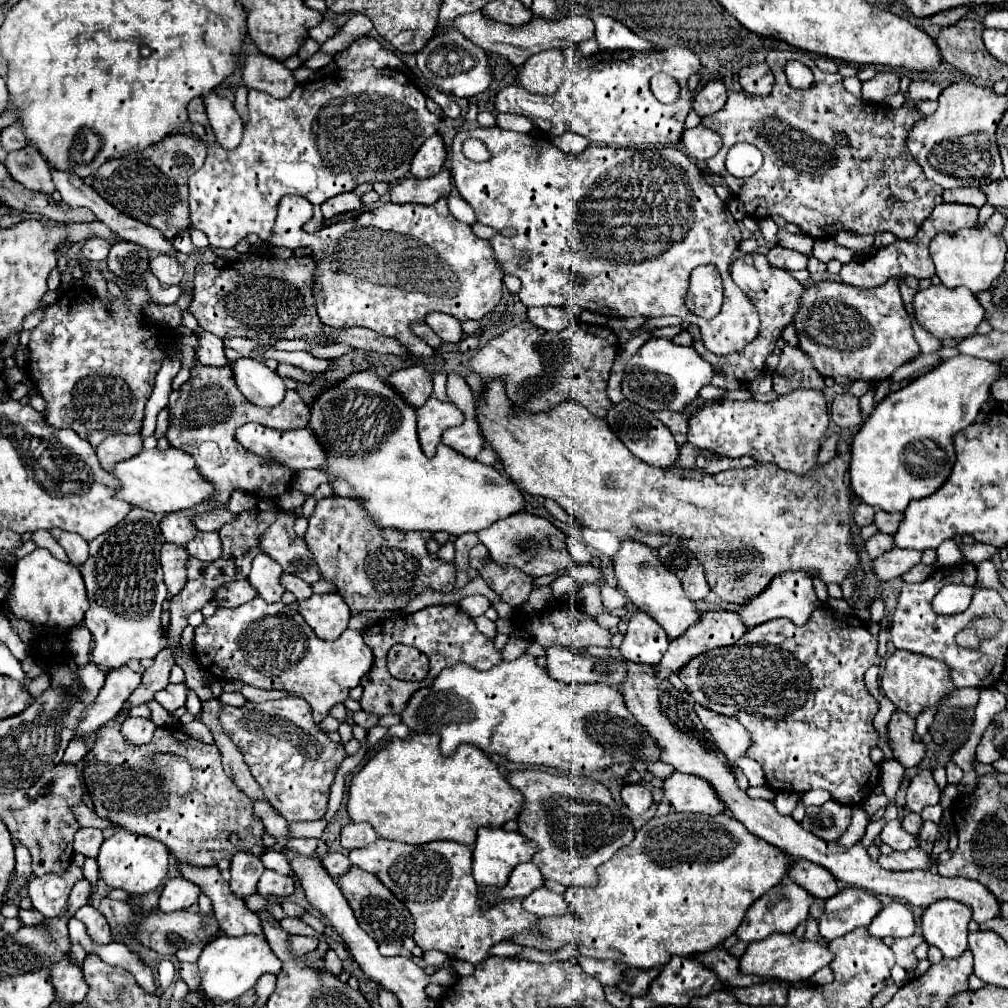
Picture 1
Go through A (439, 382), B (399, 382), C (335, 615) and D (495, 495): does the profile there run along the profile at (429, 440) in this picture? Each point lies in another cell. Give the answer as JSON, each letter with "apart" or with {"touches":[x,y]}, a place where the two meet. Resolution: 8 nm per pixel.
{"A":{"touches":[439,399]},"B":{"touches":[424,402]},"C":"apart","D":{"touches":[418,439]}}

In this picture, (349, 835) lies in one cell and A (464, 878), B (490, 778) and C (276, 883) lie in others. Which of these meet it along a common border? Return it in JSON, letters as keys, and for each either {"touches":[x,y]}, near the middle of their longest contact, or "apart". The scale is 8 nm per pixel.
{"A":{"touches":[364,846]},"B":{"touches":[368,823]},"C":"apart"}

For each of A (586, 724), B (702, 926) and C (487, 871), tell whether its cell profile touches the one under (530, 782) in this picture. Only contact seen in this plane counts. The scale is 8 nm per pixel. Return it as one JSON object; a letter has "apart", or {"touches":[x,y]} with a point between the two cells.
{"A":{"touches":[581,775]},"B":{"touches":[602,863]},"C":{"touches":[531,840]}}

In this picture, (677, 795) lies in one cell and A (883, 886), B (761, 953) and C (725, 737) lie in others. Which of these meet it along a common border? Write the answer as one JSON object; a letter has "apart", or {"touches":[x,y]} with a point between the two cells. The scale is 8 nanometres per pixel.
{"A":{"touches":[705,782]},"B":"apart","C":"apart"}

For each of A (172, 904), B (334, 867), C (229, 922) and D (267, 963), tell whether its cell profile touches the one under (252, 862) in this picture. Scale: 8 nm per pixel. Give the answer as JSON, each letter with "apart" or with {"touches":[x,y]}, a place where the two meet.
{"A":"apart","B":"apart","C":{"touches":[234,893]},"D":"apart"}

